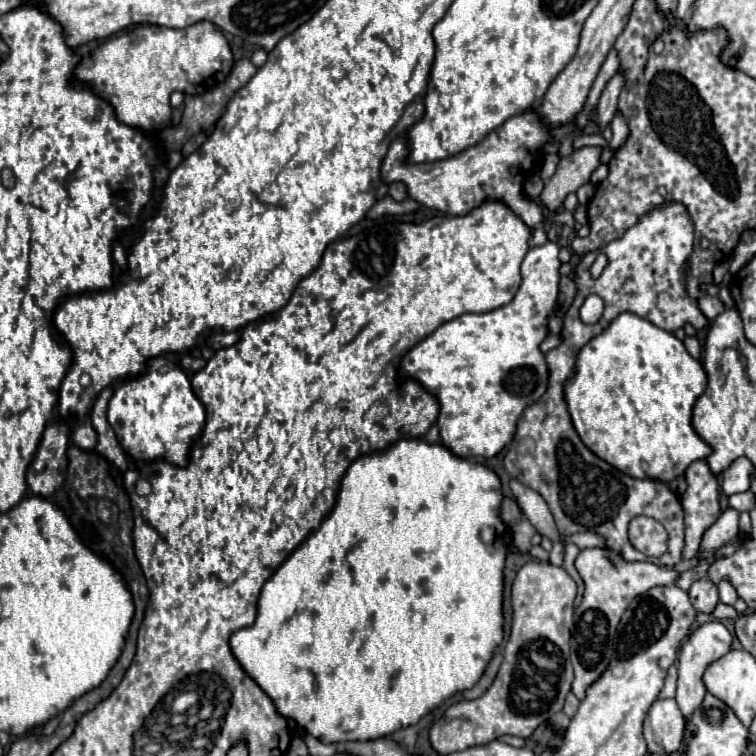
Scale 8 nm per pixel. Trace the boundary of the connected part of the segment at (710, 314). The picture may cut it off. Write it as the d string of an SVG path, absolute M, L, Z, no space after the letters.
M702 296L698 300L698 306L708 320L714 320L718 314L722 314L726 310L726 306L722 304L722 300L718 296Z

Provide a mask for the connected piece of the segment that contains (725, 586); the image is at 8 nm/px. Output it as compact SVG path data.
M722 580L722 582L718 584L718 592L720 592L720 602L724 602L724 604L734 606L734 602L738 600L738 594L736 594L734 586L732 586L730 582L726 582L726 580Z

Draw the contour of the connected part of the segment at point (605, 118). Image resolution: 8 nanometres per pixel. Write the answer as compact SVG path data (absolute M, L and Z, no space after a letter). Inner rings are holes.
M622 68L608 80L602 96L600 96L600 104L598 104L598 126L604 128L606 124L610 124L610 120L616 114L616 106L618 106L618 94L624 88L624 72Z

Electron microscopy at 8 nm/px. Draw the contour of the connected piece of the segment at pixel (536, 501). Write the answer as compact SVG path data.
M510 480L510 490L512 490L518 506L524 510L528 522L536 528L536 532L540 532L542 536L552 540L554 546L552 546L552 552L550 552L550 564L562 566L564 542L562 542L562 536L560 536L560 532L554 524L554 518L552 518L548 504L542 500L542 496L538 492L520 484L518 480Z

